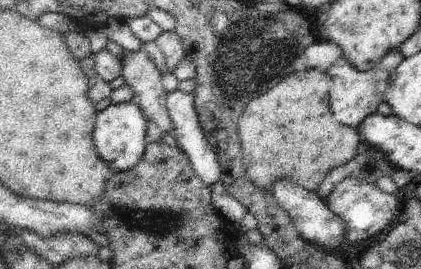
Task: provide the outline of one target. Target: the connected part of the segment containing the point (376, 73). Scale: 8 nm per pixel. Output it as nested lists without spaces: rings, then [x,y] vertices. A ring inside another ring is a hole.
[[[397,48],[371,70],[360,71],[345,57],[337,58],[327,70],[330,80],[329,108],[333,114],[333,120],[345,126],[357,127],[365,118],[375,113],[377,106],[385,101],[393,72],[403,62],[403,59],[401,49]]]

